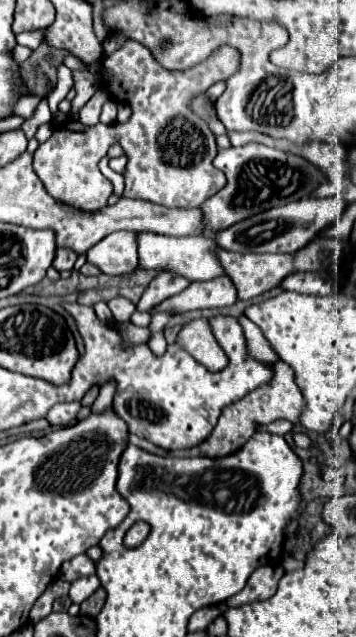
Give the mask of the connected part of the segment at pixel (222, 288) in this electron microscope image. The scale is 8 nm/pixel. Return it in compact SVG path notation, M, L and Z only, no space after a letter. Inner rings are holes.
M220 275L220 279L210 279L210 281L204 281L204 283L190 283L190 287L186 287L176 297L166 299L164 303L160 303L152 313L156 313L156 311L176 311L176 313L184 313L184 311L190 311L190 309L228 307L228 305L234 305L236 301L238 301L238 293L236 293L236 287L234 287L232 279L228 275Z

